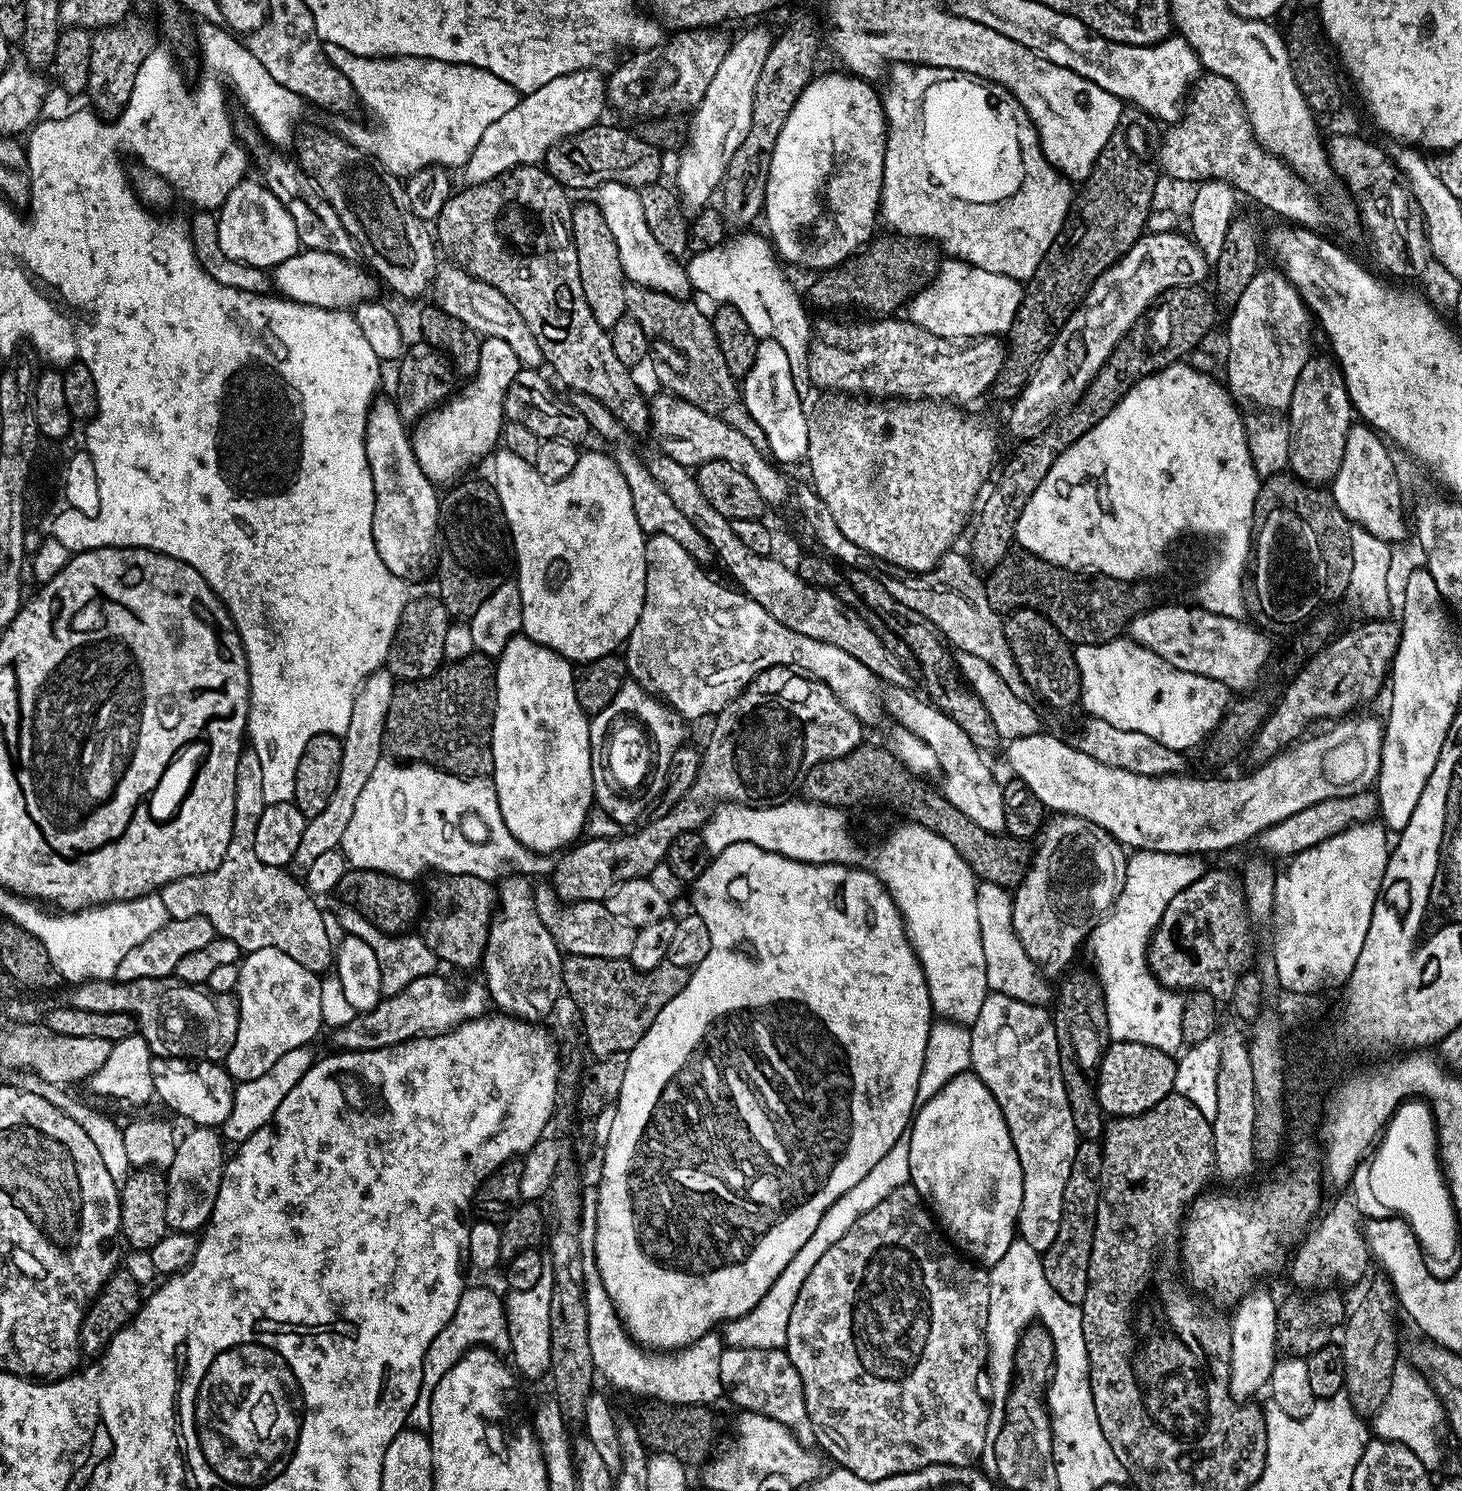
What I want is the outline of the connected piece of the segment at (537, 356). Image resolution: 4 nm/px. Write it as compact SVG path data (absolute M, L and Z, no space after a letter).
M444 262L436 269L435 277L430 285L431 291L436 291L435 303L443 312L458 318L481 337L496 337L509 342L510 350L518 355L523 367L539 369L544 362L544 356L534 334L530 331L518 309L496 287L474 278L456 264Z

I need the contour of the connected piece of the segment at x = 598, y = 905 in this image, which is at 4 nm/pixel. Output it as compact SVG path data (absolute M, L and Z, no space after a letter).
M537 883L534 888L538 918L550 930L561 953L570 956L593 956L603 960L627 960L630 950L634 950L634 938L638 929L630 926L630 922L622 922L622 918L614 918L610 910L606 910L603 902L598 900L575 900L572 904L564 904L556 896L556 891L547 883Z

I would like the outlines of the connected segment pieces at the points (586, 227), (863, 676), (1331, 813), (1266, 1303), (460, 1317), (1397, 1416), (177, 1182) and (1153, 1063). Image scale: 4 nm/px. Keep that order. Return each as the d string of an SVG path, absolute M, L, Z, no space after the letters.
M594 202L576 204L572 210L570 221L572 245L577 248L578 268L581 270L582 289L586 303L598 325L610 330L618 318L626 314L626 277L622 270L622 258L618 258L618 242L614 242L614 234L610 234L610 226L606 226L606 218L602 218L600 208Z
M666 534L648 536L646 539L646 598L642 606L642 614L638 614L638 622L628 636L622 655L628 665L628 675L639 684L645 692L664 701L673 712L681 718L688 716L696 720L699 716L715 717L733 698L744 691L760 672L768 668L791 666L814 680L821 680L845 706L854 713L861 722L868 722L876 716L880 708L880 700L876 697L878 681L876 675L858 658L850 658L846 650L838 650L838 646L830 646L826 642L818 642L814 638L806 638L778 622L758 602L735 587L727 588L716 580L711 580L703 572L701 565L689 552L674 542L674 538L666 538Z
M1372 790L1359 792L1353 796L1343 796L1337 800L1318 802L1314 806L1306 806L1306 810L1298 810L1298 814L1290 814L1290 818L1270 826L1265 832L1260 833L1258 848L1265 856L1284 862L1297 856L1302 850L1346 830L1352 824L1369 823L1377 812L1376 794Z
M1260 1288L1247 1292L1237 1301L1238 1306L1229 1323L1230 1338L1230 1382L1228 1389L1237 1402L1248 1402L1255 1392L1265 1391L1272 1379L1272 1371L1278 1359L1277 1301Z
M465 1287L464 1293L458 1298L458 1310L446 1322L446 1326L430 1342L430 1350L424 1359L424 1373L420 1387L420 1400L427 1402L432 1399L432 1387L453 1368L471 1348L491 1348L497 1354L504 1354L511 1346L508 1337L509 1313L505 1301L496 1292L488 1288Z
M1400 1362L1392 1375L1390 1394L1386 1394L1386 1402L1382 1402L1376 1411L1370 1428L1379 1439L1406 1446L1406 1450L1416 1455L1418 1462L1425 1464L1429 1470L1436 1470L1440 1464L1440 1424L1442 1428L1445 1420L1444 1408L1427 1378L1411 1363Z
M192 1126L187 1130L189 1132L185 1136L183 1133L179 1137L174 1162L170 1162L170 1166L166 1170L168 1182L168 1189L166 1190L166 1222L171 1231L196 1234L203 1229L212 1216L214 1202L218 1198L218 1190L220 1189L220 1179L224 1177L226 1155L224 1156L225 1145L222 1143L221 1133L216 1128Z
M1112 1042L1105 1050L1100 1060L1100 1073L1094 1076L1096 1100L1100 1104L1100 1111L1109 1117L1137 1116L1150 1110L1162 1098L1173 1095L1176 1086L1177 1057L1170 1052L1163 1052L1154 1046L1142 1046L1142 1042Z

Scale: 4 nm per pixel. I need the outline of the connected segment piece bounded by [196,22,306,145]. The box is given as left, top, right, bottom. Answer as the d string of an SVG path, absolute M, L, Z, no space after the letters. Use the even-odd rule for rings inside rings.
M207 22L201 23L199 26L201 27L200 33L197 34L196 40L200 43L200 56L204 59L205 66L210 71L217 72L222 79L232 83L237 98L244 103L245 110L252 115L253 122L260 127L261 134L270 143L291 145L298 132L296 123L299 122L304 108L306 109L304 99L298 94L286 90L286 86L270 80L270 70L266 70L266 66L262 66L262 62L258 62L258 58L241 54L240 41L227 28ZM248 72L253 72L256 77L248 80Z

